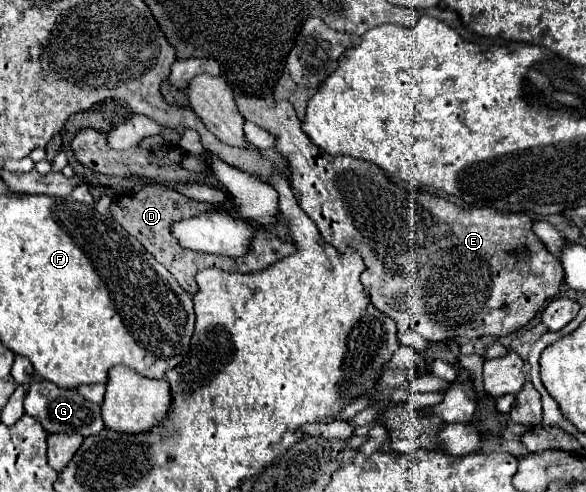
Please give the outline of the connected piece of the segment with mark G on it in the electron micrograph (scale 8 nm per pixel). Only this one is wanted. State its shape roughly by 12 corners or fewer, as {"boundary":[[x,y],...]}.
{"boundary":[[34,381],[26,415],[48,433],[92,437],[104,429],[100,405],[78,391]]}

